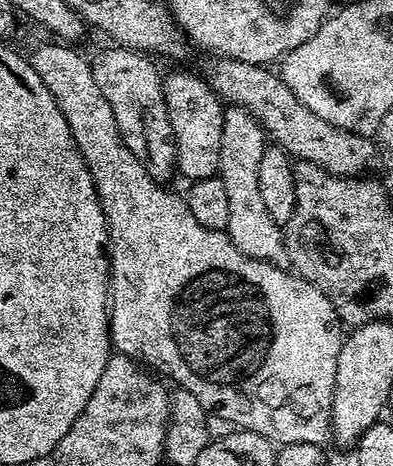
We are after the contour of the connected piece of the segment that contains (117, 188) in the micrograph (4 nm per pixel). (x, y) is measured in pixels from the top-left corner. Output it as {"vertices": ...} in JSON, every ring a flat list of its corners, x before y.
{"vertices":[[55,44,57,46,37,46,31,53,31,61,35,72,39,72,39,76,43,80,43,84,47,84,47,92,51,92,51,96,55,96,55,104,59,104,59,108,63,112,63,120,67,120,67,128,71,128,71,136,75,140,75,144,79,148,79,152,83,156,83,160,87,164,87,168,91,172,91,180,95,184,95,192,99,196,99,204,103,208,103,216,105,217,105,226,109,229,109,244,107,253,109,255,109,341,112,349,118,354,123,354,127,358,132,358,134,362,140,364,142,367,148,368,150,371,156,372,158,375,164,376,174,387,191,392,191,396,195,396,195,400,199,400,199,404,203,404,203,408,210,415,218,414,224,420,229,421,236,429,250,430,259,436,268,438,270,442,276,444,278,447,290,446,291,444,315,444,316,446,324,447,325,441,328,443,331,438,331,404,335,396,335,368,339,364,339,352,341,351,341,344,343,341,342,323,339,321,335,308,332,307,331,300,327,298,319,290,319,288,312,286,307,280,298,277,297,274,290,272,288,269,280,266,272,266,269,262,264,262,258,258,247,256,243,252,239,252,239,248,235,248,235,244,229,239,228,233,223,230,208,230,203,228,203,224,199,224,199,220,195,220,195,216,191,216,191,208,188,201,184,197,181,198,177,194,172,194,168,189,168,185,156,182,156,180,149,175,147,168,143,168,143,164,139,164,139,160,135,160,135,156,131,156,131,148,127,148,127,144,123,144,123,136,119,136,119,124,115,124,115,112,111,112,111,104,107,104,107,99,103,97,103,92,99,92,99,84,95,84,95,76,93,75,93,68,90,59,85,59,83,55,69,44]]}

